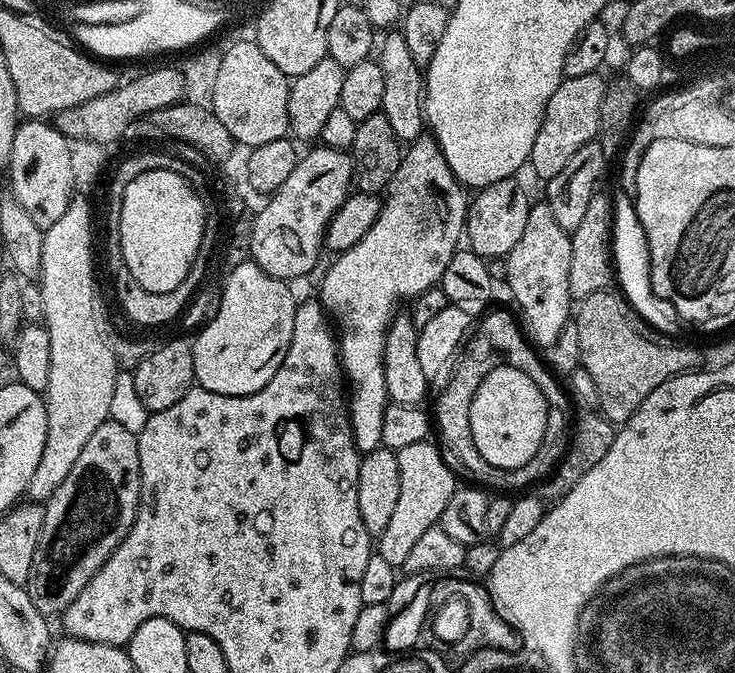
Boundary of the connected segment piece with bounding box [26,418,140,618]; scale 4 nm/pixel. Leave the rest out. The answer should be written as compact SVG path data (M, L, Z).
M110 418L104 421L90 442L82 446L82 454L74 461L70 474L62 478L58 488L49 500L43 501L44 517L42 534L38 534L38 546L34 546L34 562L30 566L30 578L27 582L30 602L49 618L59 617L72 605L74 598L98 574L98 570L114 554L117 546L128 537L130 526L136 521L136 511L140 505L140 467L138 466L137 433L123 429Z

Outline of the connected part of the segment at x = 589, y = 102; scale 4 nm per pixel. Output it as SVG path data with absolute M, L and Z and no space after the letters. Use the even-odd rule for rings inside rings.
M600 72L582 74L582 78L565 78L561 80L558 90L550 94L550 102L546 102L546 114L542 118L542 126L538 130L538 138L534 138L530 168L536 171L540 182L554 178L586 146L597 139L600 130L600 107L604 93L605 77Z

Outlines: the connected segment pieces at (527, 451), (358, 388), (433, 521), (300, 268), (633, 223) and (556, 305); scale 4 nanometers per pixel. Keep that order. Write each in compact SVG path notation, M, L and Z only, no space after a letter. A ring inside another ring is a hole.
M500 364L481 380L470 404L470 432L478 453L491 466L502 470L522 470L538 454L546 434L548 403L534 386L534 378L509 364Z
M431 134L417 136L403 149L400 165L394 178L388 183L377 220L356 245L335 257L336 261L329 266L328 273L320 284L320 305L338 329L340 367L350 389L346 396L348 420L352 423L352 437L361 453L372 452L381 447L384 438L384 415L390 401L386 378L383 371L378 370L378 361L384 351L388 327L401 311L400 303L403 300L415 301L417 296L439 285L450 258L461 247L462 237L466 232L470 211L470 196L467 194L469 195L465 185L450 170L436 137Z
M428 440L414 442L414 446L399 449L396 457L400 475L398 502L386 530L382 530L382 534L375 541L374 548L378 555L386 558L386 562L402 566L418 538L426 534L426 530L439 525L442 510L446 510L446 502L450 502L458 487L458 476L443 460L441 449Z
M317 146L305 156L303 153L286 182L265 199L264 209L252 220L254 262L266 274L285 282L306 275L319 262L328 224L353 188L352 158L347 151Z
M631 201L624 202L621 206L619 203L612 213L612 254L614 276L618 284L620 280L618 288L624 299L648 324L659 332L667 333L669 331L668 316L673 315L672 307L662 298L658 298L658 294L654 294L652 289L652 265L648 263L646 234L642 230L642 222L636 213L636 205Z
M547 202L533 203L528 210L526 230L518 238L518 246L508 255L506 288L512 291L520 307L519 319L529 341L536 346L547 346L562 334L574 312L570 290L570 250L572 237L554 218ZM541 344L541 345L540 345Z

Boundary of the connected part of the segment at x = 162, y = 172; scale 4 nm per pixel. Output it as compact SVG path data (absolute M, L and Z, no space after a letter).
M151 168L134 182L126 186L124 196L120 200L120 242L121 254L124 256L128 273L131 274L142 286L142 290L151 292L165 292L174 290L186 274L190 274L190 266L198 254L199 244L202 242L205 222L205 201L200 201L200 196L193 185L185 182L177 172L170 169Z

